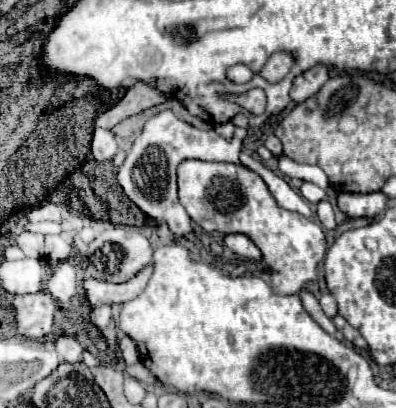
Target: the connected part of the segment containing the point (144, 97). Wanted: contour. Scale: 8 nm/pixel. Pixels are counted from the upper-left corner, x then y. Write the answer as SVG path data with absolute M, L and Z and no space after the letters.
M135 82L135 86L129 88L127 94L125 94L115 106L111 106L107 112L103 112L103 114L97 116L95 126L111 130L111 128L113 128L115 124L119 124L121 120L125 120L125 118L129 118L129 116L133 116L133 114L139 114L139 112L143 112L143 110L147 110L147 108L151 108L151 106L157 106L157 104L161 104L161 102L165 102L165 100L167 100L165 94L149 88L149 86L143 84L143 82L141 82L141 84Z

